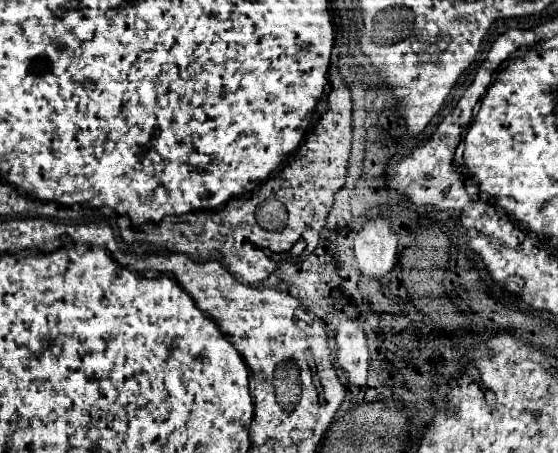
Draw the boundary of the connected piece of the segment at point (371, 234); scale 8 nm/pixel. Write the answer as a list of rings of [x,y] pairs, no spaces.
[[[389,219],[367,221],[355,237],[355,257],[359,271],[367,279],[385,277],[395,265],[397,235],[391,231]]]

